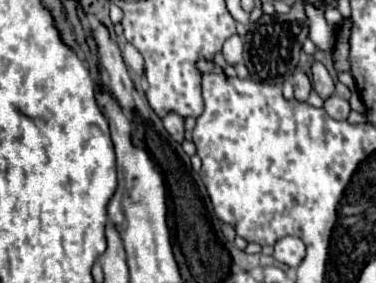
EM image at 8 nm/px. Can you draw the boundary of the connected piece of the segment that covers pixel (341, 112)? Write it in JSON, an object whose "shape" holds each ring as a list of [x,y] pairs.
{"shape":[[[331,95],[329,99],[325,99],[325,111],[333,117],[333,119],[347,119],[349,115],[349,103],[337,95]]]}

